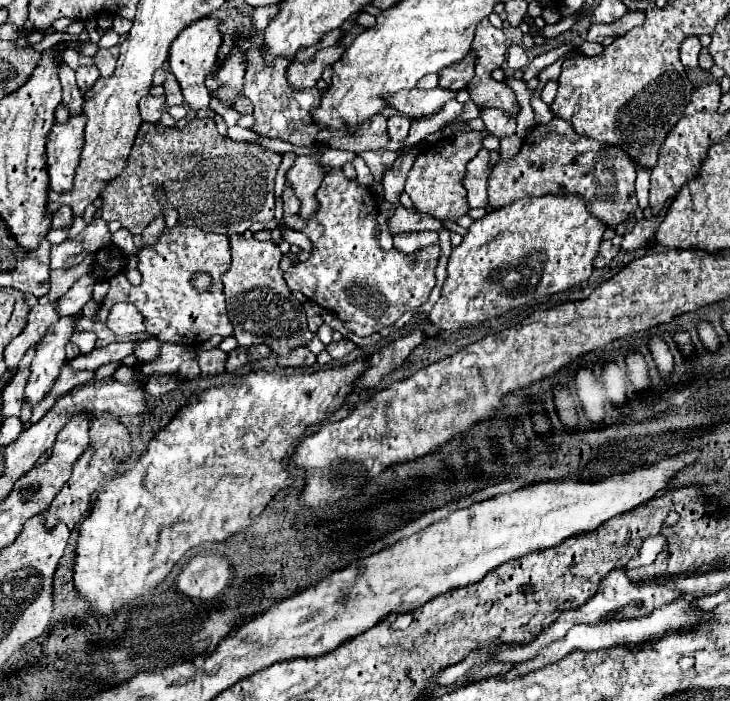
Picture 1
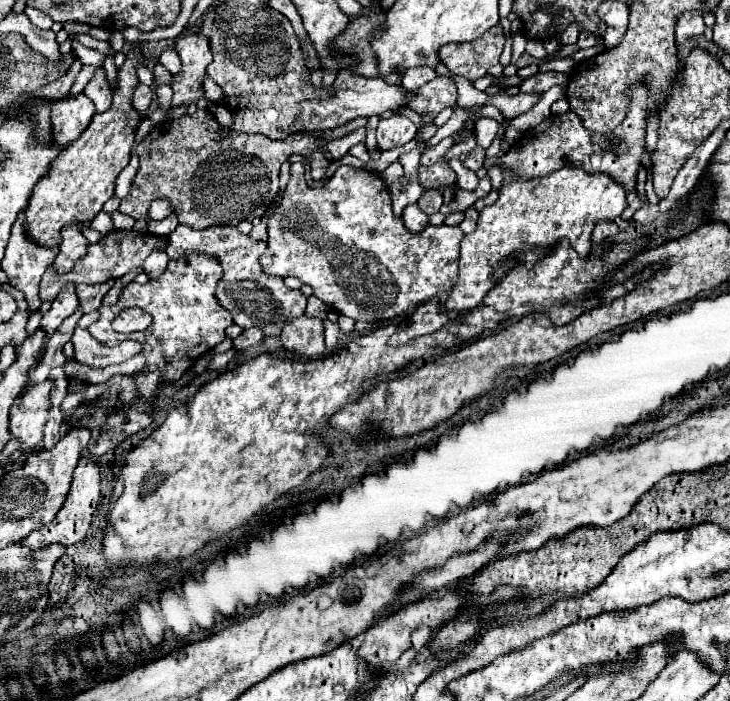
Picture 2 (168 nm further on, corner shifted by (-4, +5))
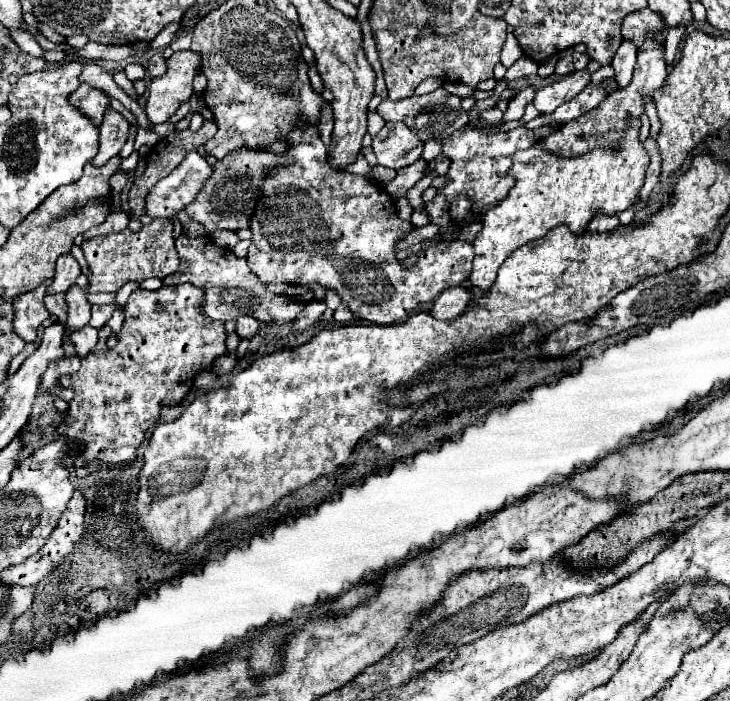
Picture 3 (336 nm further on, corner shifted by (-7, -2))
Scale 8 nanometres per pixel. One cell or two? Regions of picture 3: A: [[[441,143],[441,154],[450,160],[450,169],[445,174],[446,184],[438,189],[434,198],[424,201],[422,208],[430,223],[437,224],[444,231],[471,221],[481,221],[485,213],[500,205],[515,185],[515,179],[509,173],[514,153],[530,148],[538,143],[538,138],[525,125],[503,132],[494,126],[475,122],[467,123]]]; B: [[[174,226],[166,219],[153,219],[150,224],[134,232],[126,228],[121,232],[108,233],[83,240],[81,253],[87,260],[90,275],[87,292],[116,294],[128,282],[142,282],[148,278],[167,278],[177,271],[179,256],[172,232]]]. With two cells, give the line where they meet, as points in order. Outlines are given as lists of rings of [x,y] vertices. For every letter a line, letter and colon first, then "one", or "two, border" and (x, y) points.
A: one
B: one

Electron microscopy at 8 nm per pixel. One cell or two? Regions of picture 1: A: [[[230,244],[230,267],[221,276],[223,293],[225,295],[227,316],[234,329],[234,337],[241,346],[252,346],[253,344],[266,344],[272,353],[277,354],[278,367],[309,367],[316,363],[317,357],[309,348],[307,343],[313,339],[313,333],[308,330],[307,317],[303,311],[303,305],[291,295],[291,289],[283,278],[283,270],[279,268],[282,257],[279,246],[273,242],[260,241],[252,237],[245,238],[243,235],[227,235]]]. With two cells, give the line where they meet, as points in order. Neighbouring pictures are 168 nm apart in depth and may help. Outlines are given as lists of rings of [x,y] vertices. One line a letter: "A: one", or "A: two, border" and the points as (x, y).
A: two, border (305, 345), (295, 348), (288, 353), (278, 355)

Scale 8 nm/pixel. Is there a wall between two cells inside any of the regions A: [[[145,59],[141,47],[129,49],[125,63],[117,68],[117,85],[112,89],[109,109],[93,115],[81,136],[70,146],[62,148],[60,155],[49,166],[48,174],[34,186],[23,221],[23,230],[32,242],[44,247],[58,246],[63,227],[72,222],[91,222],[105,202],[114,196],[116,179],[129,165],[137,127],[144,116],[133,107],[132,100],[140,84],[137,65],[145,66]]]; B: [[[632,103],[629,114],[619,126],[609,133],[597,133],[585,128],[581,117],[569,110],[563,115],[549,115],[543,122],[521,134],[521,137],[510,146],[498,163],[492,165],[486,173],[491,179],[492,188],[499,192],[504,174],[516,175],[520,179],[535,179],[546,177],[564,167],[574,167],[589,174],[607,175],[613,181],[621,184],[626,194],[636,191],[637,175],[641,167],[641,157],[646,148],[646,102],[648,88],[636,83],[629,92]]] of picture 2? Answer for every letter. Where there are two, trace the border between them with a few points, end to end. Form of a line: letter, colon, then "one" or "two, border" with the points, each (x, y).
A: one
B: one

